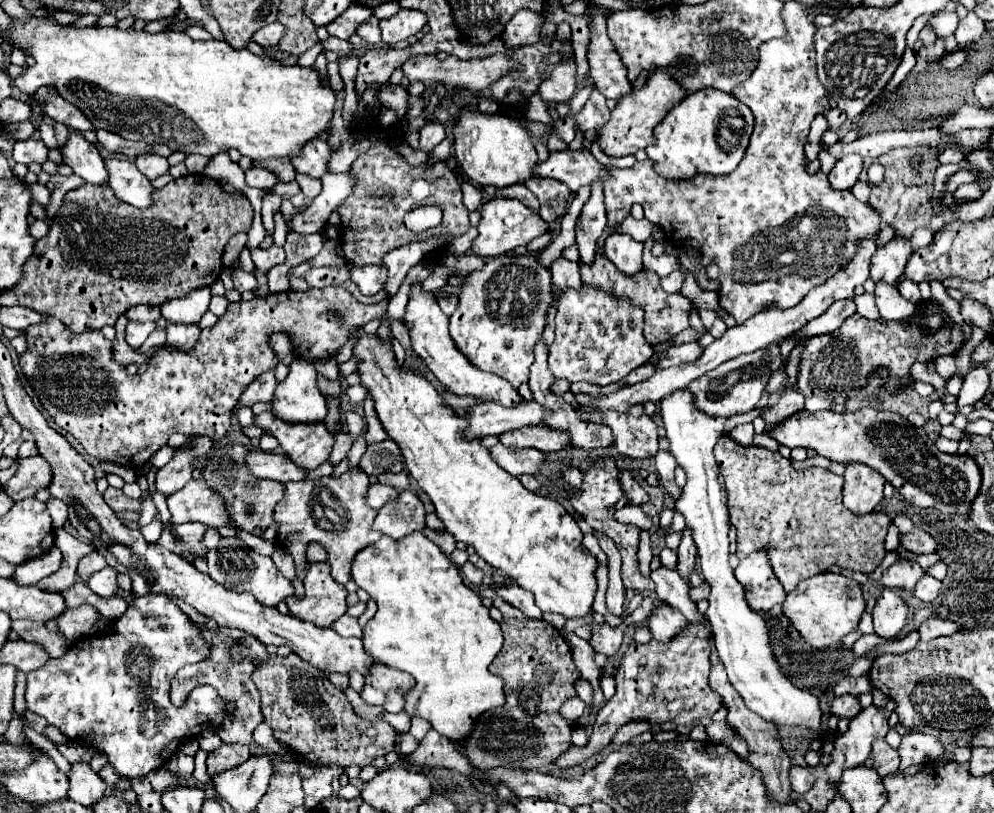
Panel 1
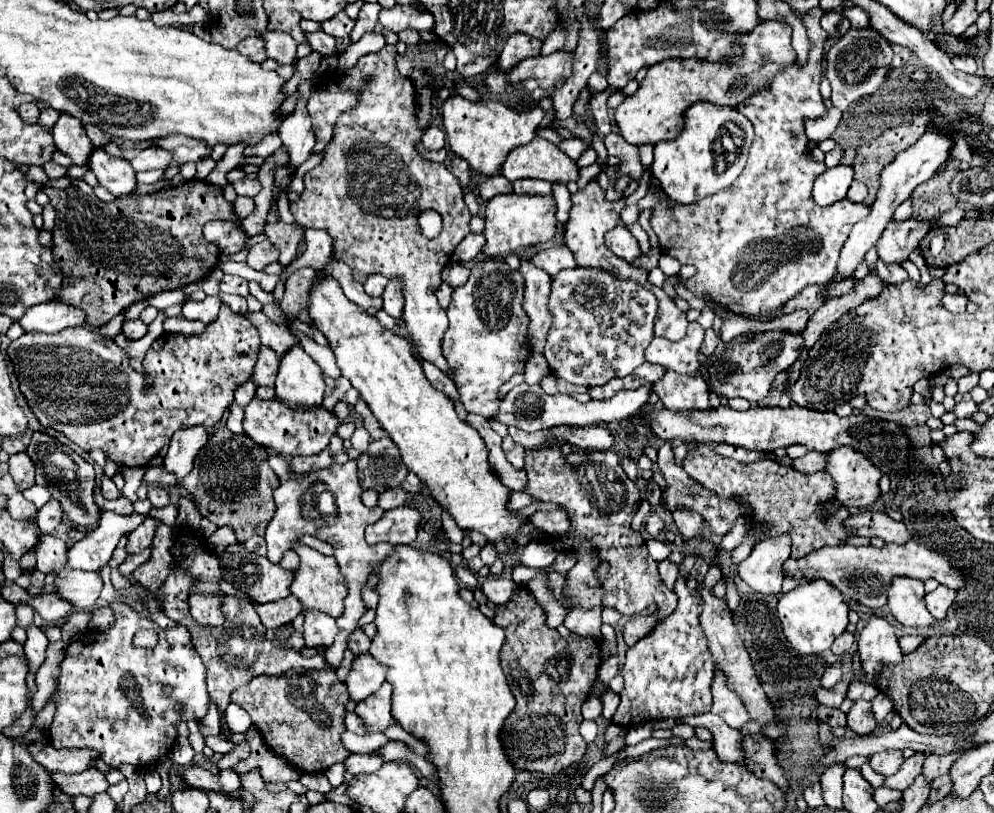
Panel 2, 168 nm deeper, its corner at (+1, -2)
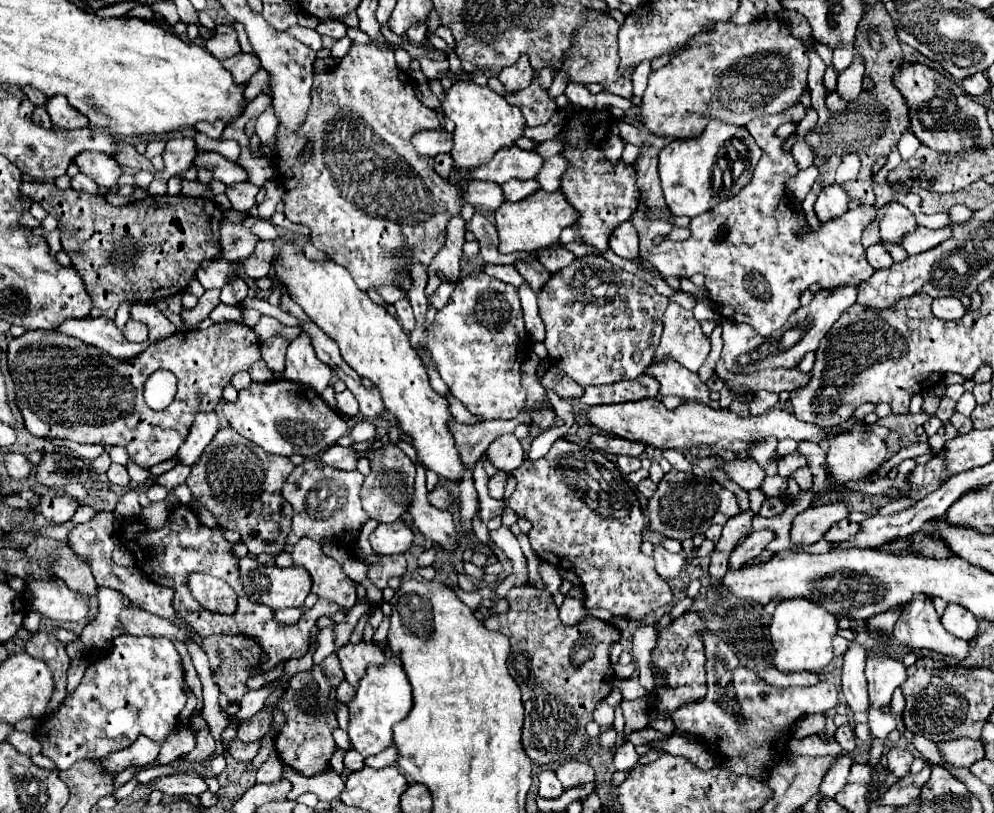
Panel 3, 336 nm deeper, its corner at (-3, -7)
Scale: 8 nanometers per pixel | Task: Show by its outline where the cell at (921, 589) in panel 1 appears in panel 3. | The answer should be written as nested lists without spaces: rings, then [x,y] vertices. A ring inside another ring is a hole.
[[[950,603],[946,607],[942,625],[944,629],[948,629],[948,633],[964,641],[972,641],[978,635],[978,621],[972,617],[972,613],[968,613],[964,607],[956,603]]]

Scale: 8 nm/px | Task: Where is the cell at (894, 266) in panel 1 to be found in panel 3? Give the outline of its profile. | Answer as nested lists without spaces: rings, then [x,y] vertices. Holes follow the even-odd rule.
[[[896,201],[886,205],[884,217],[890,217],[888,225],[884,223],[884,227],[882,227],[882,221],[880,221],[880,235],[882,235],[884,241],[900,243],[900,237],[914,229],[914,215],[904,205],[900,205]]]

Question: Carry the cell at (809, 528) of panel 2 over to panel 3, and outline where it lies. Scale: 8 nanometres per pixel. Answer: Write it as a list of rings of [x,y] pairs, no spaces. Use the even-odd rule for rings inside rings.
[[[668,449],[668,451],[662,451],[662,457],[678,471],[684,471],[684,473],[692,473],[692,465],[684,459],[684,455],[680,451],[674,451],[674,449]]]

